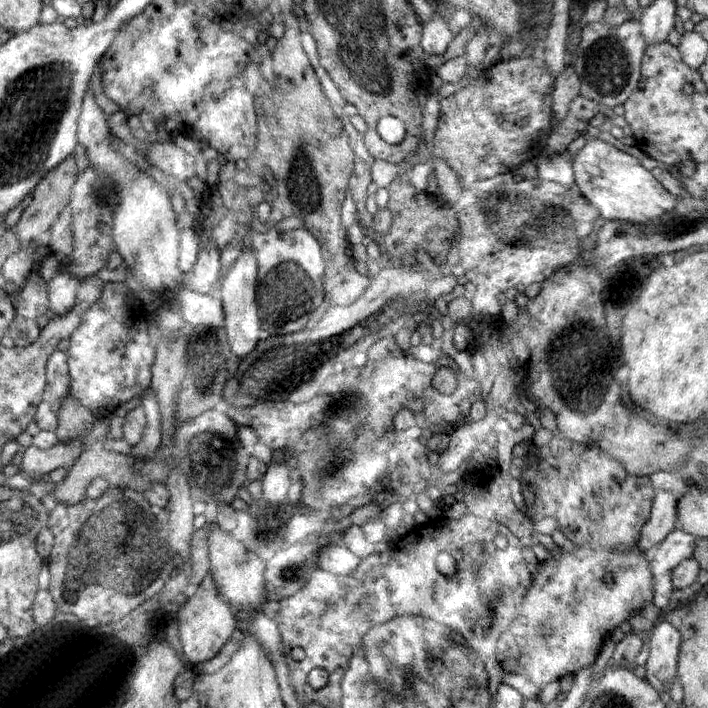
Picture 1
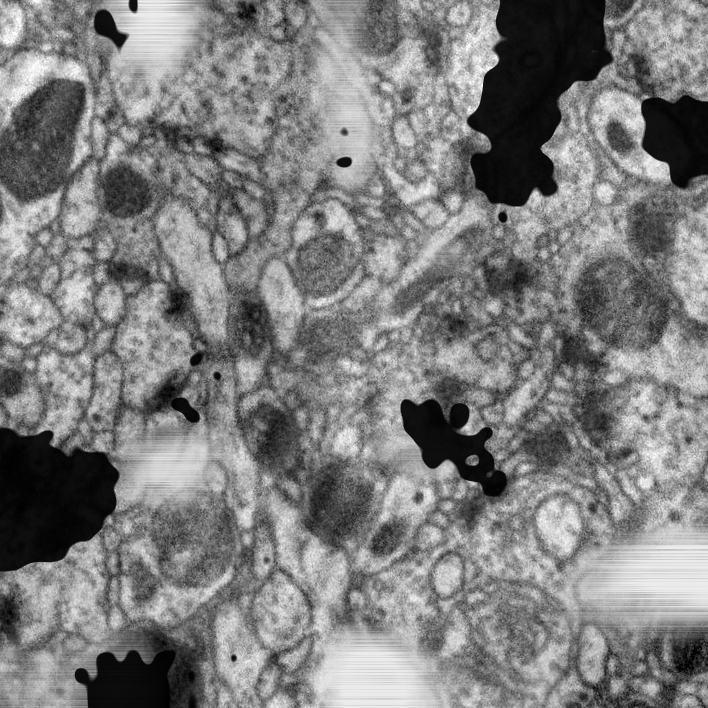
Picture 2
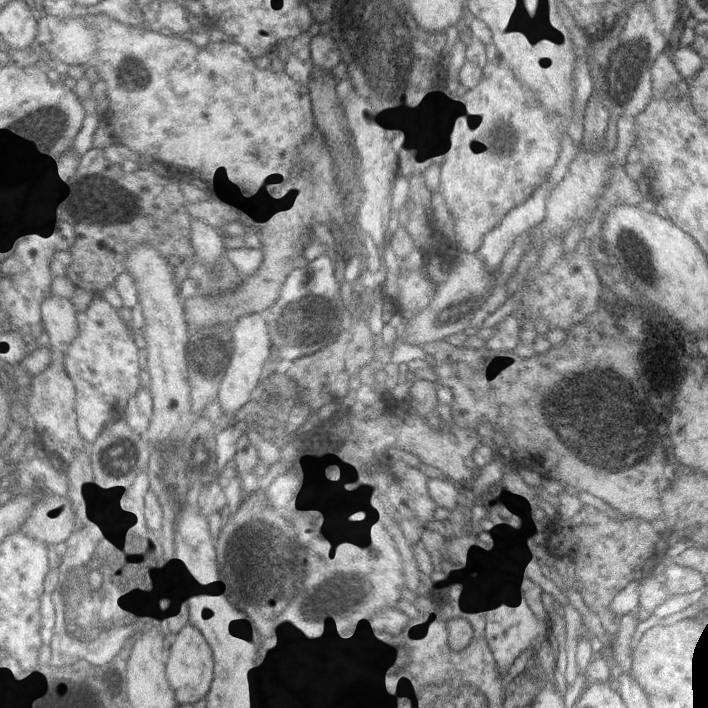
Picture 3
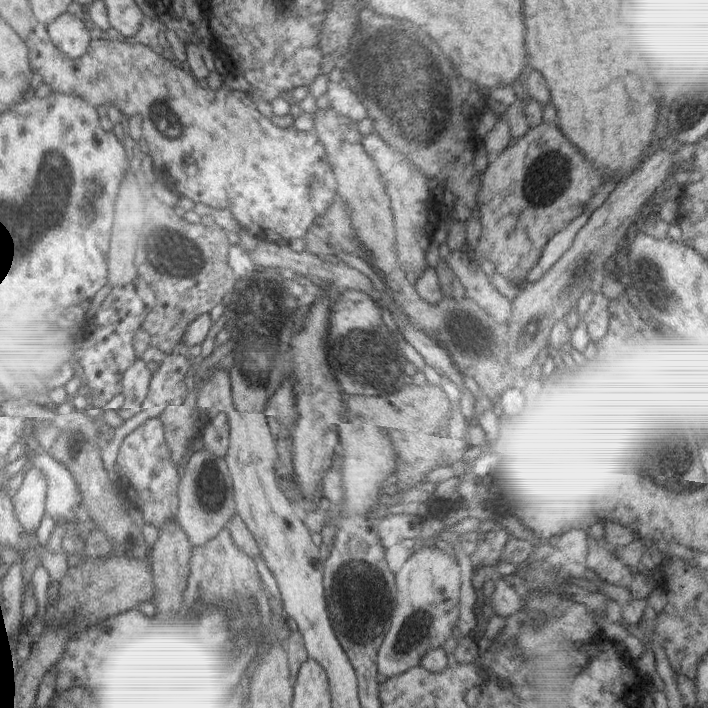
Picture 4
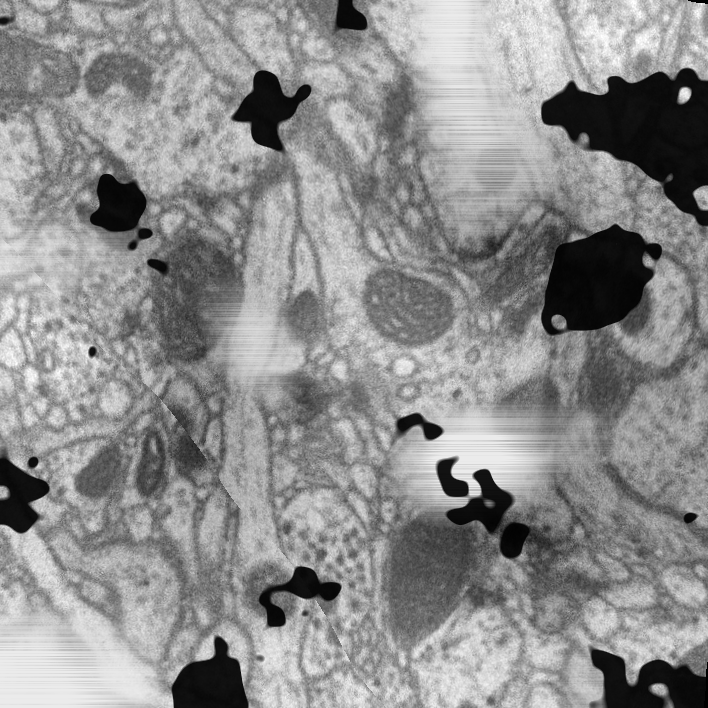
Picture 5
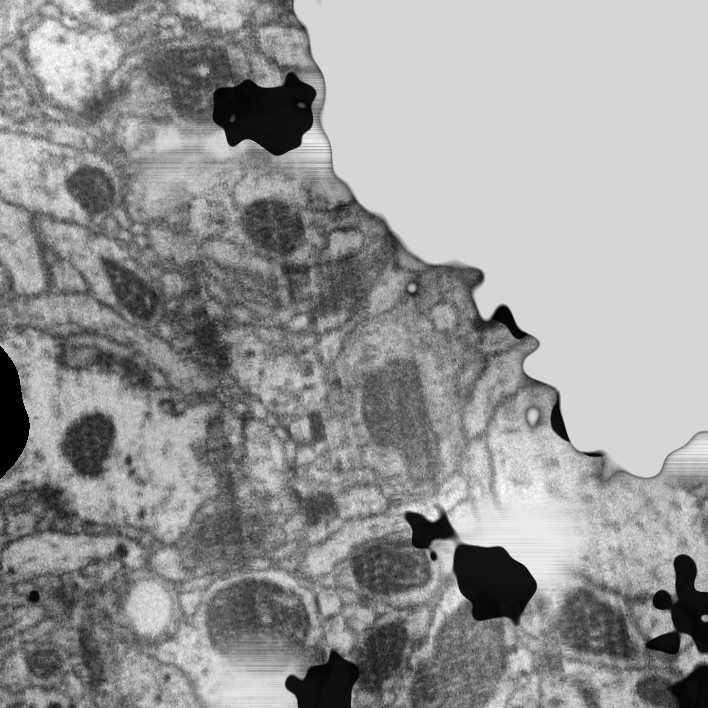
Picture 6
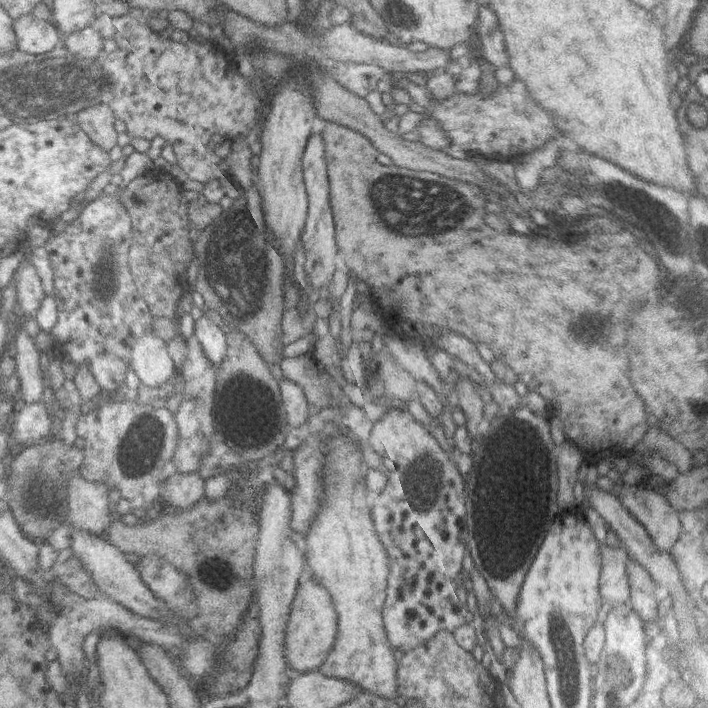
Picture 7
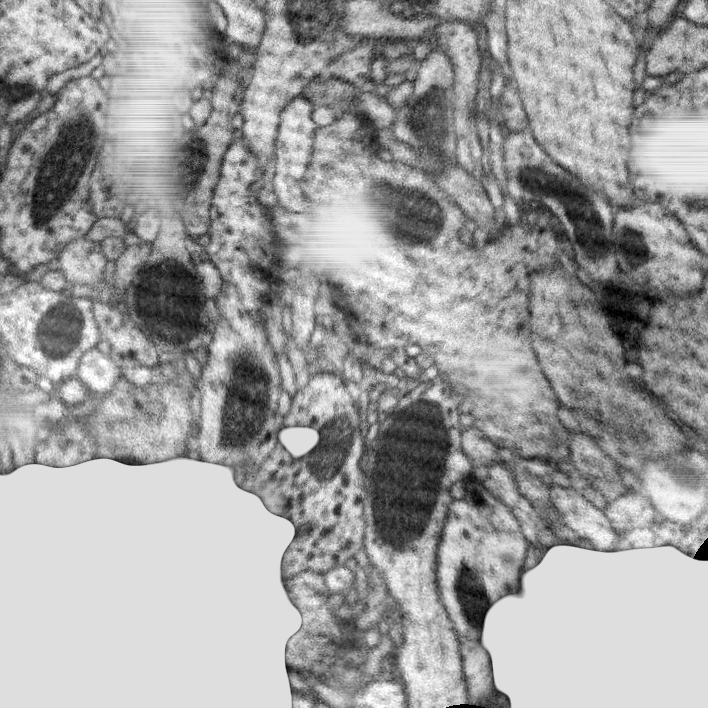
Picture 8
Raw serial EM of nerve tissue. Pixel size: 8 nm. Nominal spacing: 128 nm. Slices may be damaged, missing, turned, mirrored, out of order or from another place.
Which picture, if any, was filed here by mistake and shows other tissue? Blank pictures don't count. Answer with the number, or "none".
6

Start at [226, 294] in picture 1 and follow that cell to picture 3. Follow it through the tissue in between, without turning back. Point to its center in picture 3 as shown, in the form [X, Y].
[251, 353]

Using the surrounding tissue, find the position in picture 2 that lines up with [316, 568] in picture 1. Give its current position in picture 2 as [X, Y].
[388, 544]

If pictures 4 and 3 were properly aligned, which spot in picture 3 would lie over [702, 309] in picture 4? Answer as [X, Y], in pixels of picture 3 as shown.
[702, 298]

